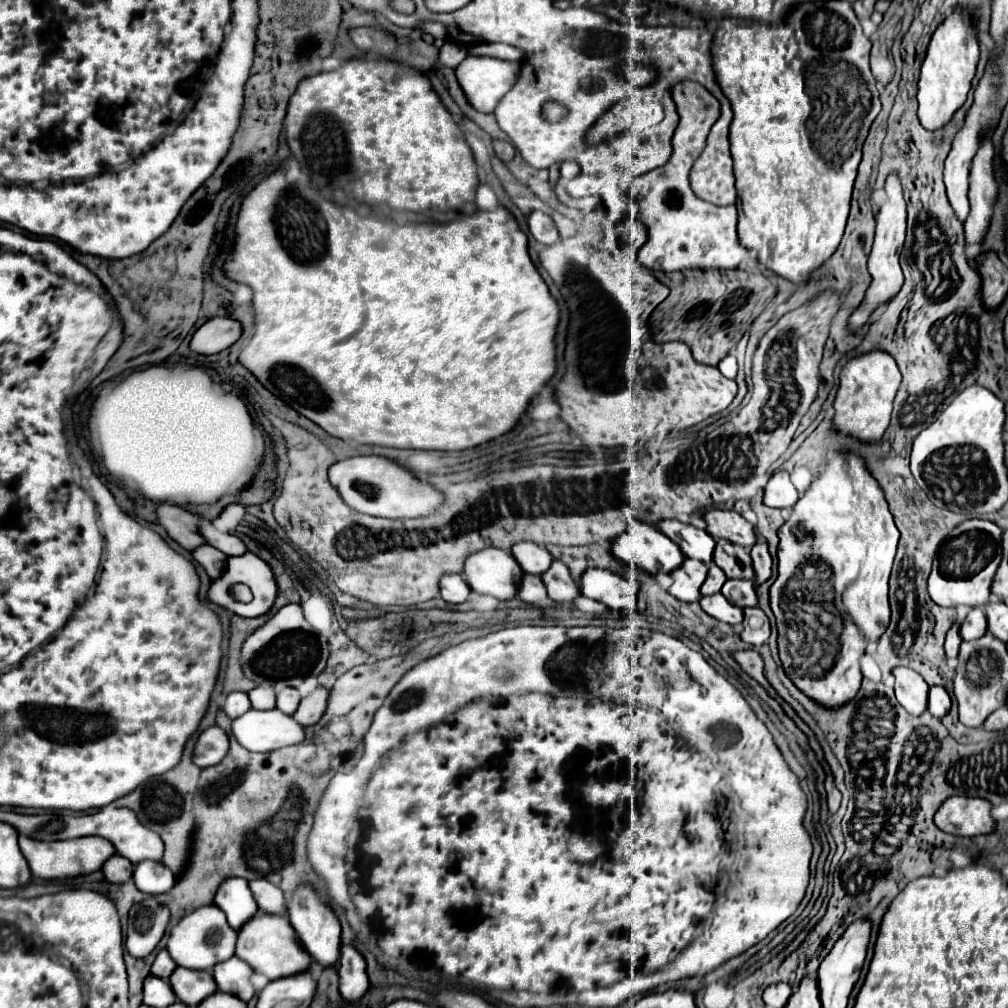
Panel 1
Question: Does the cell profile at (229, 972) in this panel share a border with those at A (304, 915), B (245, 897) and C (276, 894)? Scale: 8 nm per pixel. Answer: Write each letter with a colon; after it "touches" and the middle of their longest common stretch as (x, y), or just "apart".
A: apart
B: apart
C: apart

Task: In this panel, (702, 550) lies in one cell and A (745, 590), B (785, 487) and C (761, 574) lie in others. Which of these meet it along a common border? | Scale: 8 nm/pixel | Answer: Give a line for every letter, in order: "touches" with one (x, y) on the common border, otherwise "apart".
A: apart
B: apart
C: apart

